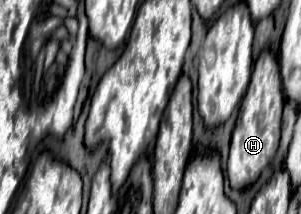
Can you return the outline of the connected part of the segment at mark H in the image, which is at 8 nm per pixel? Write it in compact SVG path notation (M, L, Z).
M263 50L253 66L251 82L243 98L237 124L233 130L233 138L231 138L231 152L229 152L229 162L227 162L227 176L229 176L231 188L243 190L251 186L275 158L277 148L279 148L279 138L281 138L283 104L285 104L285 96L281 88L281 74L279 74L277 58L269 54L267 50Z

